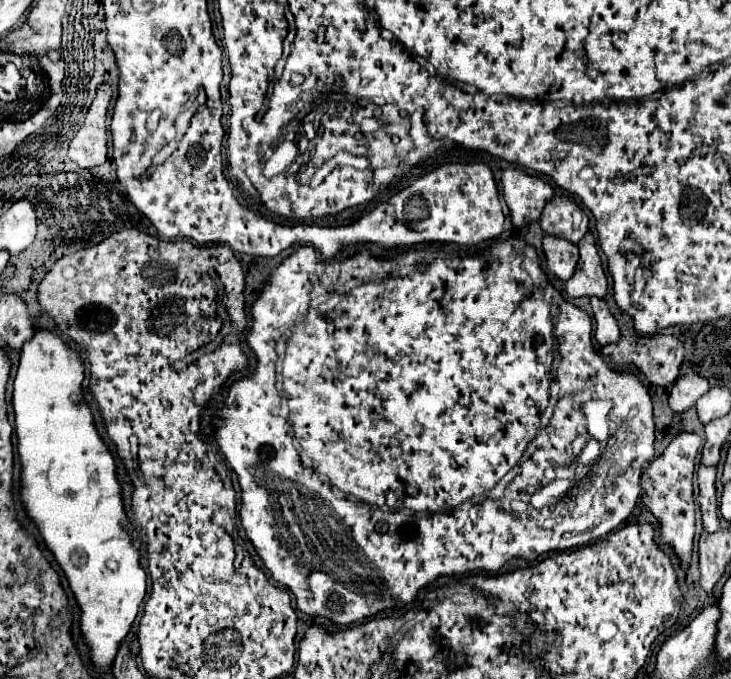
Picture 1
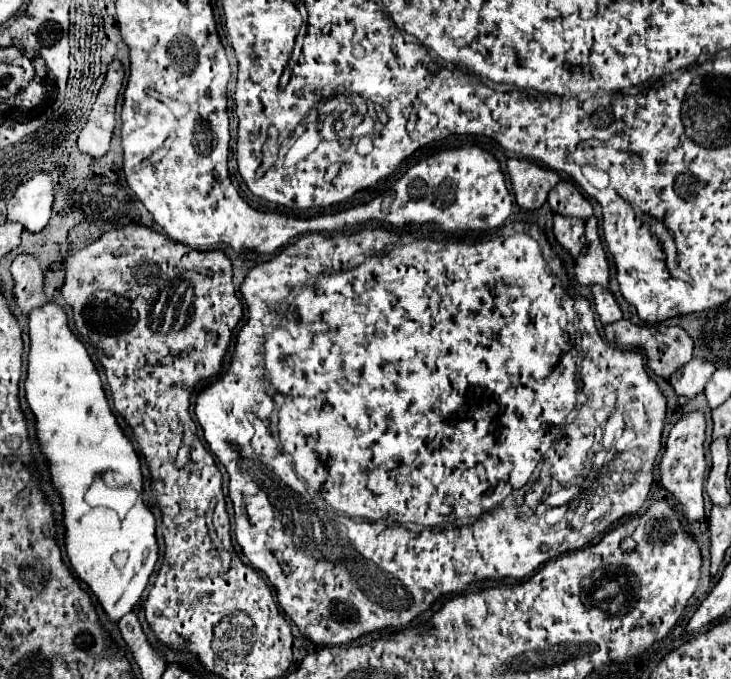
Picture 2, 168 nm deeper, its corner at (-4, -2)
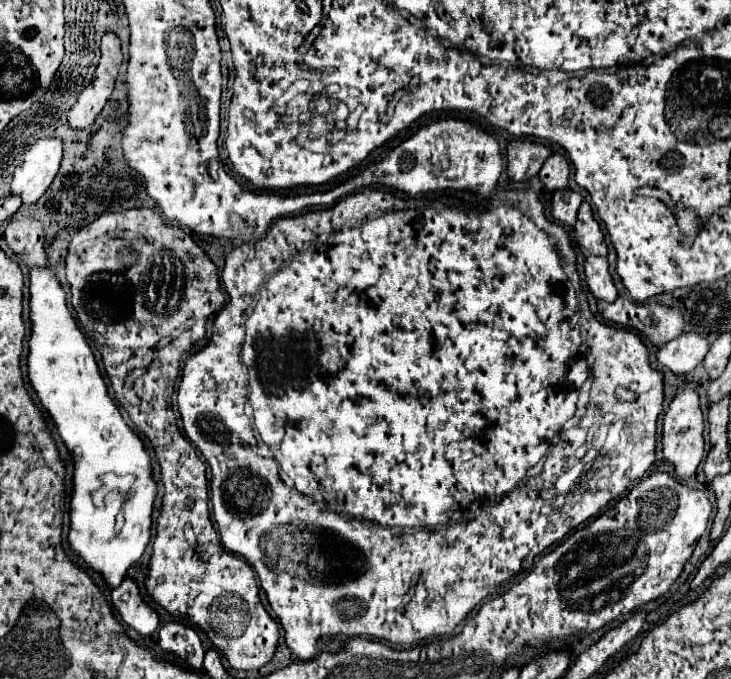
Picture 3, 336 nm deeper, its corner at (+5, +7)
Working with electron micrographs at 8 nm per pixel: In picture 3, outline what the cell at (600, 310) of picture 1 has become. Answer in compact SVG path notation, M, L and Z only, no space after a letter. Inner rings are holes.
M590 256L586 260L586 282L592 294L600 300L616 300L618 290L610 276L610 264L606 256Z

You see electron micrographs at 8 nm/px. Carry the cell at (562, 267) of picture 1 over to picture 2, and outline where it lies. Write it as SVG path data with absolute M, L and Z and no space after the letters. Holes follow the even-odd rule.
M555 215L555 221L553 221L555 239L565 251L569 251L569 255L573 259L579 257L579 253L585 245L583 227L585 227L585 223L579 221L579 219L569 219L569 217L563 217L563 215Z

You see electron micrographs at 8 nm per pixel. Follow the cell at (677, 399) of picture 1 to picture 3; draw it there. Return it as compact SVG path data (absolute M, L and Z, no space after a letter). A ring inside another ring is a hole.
M682 332L678 340L670 340L658 350L658 362L672 372L690 372L704 360L708 348L710 344L704 336L696 332Z

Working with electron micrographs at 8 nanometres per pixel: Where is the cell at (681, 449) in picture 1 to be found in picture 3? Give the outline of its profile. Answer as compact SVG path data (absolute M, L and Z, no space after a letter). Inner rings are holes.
M684 388L670 402L670 406L664 414L664 428L662 428L662 450L664 450L666 460L674 464L678 478L692 476L696 472L698 464L702 462L702 456L704 456L702 430L704 430L704 414L700 410L698 394L692 388Z

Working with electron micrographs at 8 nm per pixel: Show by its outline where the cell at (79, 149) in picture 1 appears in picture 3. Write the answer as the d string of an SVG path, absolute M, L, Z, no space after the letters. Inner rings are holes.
M106 32L100 45L100 60L94 70L92 84L88 84L74 106L70 108L66 120L72 128L88 128L94 118L100 114L104 104L108 102L118 71L123 61L121 43L114 32Z

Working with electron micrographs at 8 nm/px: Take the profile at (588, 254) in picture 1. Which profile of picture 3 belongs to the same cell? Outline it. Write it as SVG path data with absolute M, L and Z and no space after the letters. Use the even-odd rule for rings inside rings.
M584 200L578 210L578 222L574 226L574 238L580 244L584 256L606 256L608 248L604 242L604 234L600 230L600 224L596 222L590 204Z

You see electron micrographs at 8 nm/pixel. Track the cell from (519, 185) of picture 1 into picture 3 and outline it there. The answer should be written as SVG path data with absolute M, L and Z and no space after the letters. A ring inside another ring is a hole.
M512 140L508 144L508 176L516 182L536 176L544 160L552 154L550 146L532 140Z

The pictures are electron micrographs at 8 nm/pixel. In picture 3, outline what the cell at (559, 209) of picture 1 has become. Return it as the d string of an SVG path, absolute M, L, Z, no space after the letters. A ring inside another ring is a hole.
M552 154L540 170L540 180L548 190L564 190L568 188L570 166L560 154Z

